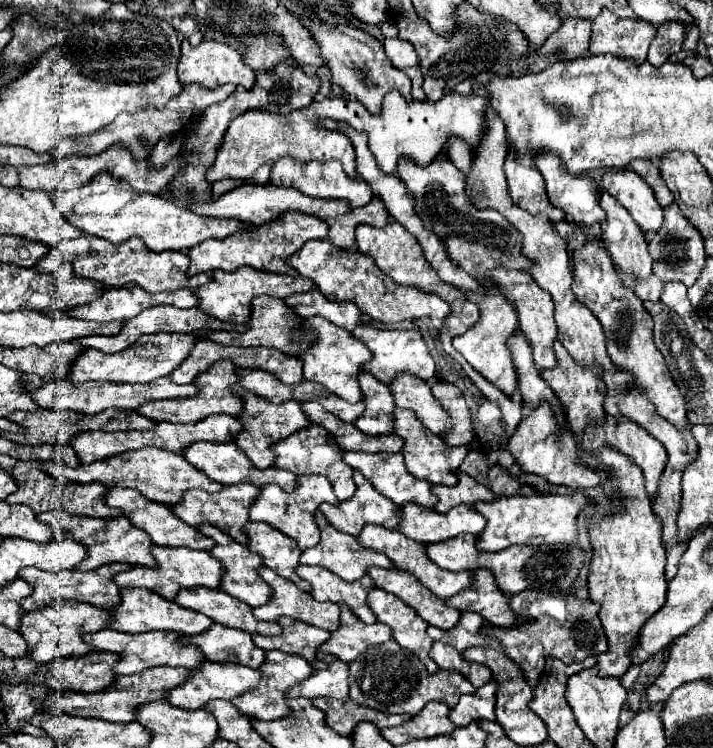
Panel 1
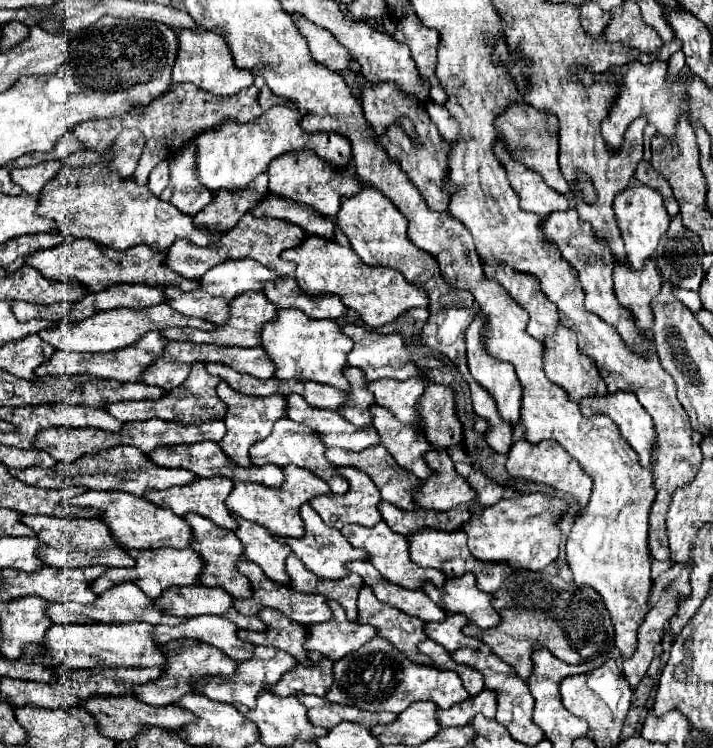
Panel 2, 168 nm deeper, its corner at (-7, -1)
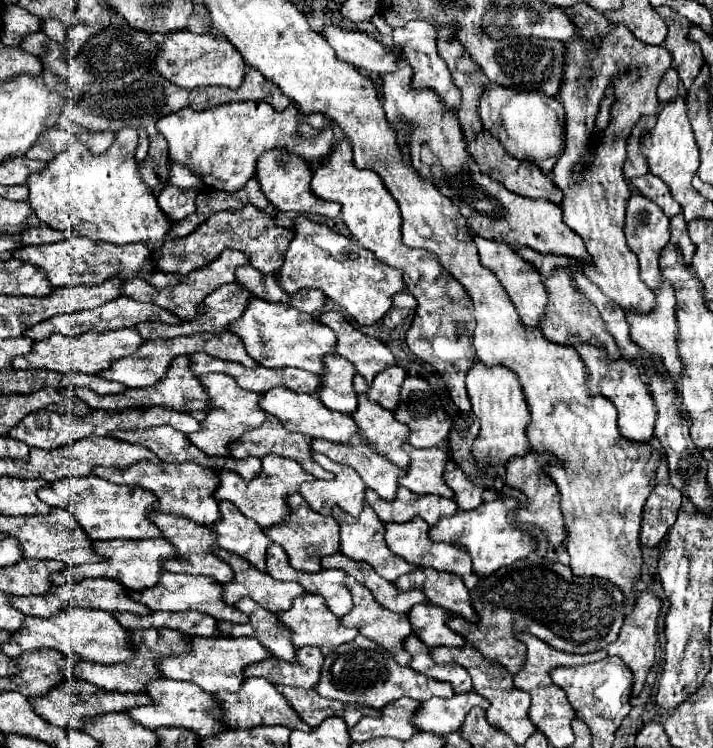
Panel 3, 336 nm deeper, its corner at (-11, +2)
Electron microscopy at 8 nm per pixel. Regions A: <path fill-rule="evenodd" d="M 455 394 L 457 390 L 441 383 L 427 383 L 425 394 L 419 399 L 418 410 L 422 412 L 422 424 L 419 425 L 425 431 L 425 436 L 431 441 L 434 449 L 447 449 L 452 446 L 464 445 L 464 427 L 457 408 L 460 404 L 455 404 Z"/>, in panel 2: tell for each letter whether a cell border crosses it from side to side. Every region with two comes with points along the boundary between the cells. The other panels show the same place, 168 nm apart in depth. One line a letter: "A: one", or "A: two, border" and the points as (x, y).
A: one

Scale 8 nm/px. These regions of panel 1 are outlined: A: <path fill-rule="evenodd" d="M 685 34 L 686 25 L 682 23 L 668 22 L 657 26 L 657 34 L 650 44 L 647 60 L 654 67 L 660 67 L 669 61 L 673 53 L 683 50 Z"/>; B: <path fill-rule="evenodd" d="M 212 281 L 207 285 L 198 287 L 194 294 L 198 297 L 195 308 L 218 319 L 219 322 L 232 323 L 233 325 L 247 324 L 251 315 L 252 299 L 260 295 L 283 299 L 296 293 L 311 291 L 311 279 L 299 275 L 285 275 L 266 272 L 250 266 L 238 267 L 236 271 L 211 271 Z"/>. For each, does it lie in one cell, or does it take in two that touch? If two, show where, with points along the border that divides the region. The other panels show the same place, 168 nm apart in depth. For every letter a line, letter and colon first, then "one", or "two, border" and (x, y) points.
A: one
B: one

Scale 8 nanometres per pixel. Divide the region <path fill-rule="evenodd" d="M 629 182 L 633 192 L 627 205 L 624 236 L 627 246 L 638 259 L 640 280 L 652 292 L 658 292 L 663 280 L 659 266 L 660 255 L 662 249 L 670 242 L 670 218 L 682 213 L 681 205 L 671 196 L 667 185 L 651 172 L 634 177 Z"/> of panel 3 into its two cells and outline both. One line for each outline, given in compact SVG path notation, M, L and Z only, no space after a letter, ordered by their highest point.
M651 172L643 176L634 177L629 182L633 191L656 203L664 211L667 218L682 213L681 205L671 196L667 185Z
M636 191L632 192L627 205L623 231L627 246L638 259L639 278L652 292L658 292L663 280L659 259L662 249L670 242L669 223L670 218L666 217L656 203Z

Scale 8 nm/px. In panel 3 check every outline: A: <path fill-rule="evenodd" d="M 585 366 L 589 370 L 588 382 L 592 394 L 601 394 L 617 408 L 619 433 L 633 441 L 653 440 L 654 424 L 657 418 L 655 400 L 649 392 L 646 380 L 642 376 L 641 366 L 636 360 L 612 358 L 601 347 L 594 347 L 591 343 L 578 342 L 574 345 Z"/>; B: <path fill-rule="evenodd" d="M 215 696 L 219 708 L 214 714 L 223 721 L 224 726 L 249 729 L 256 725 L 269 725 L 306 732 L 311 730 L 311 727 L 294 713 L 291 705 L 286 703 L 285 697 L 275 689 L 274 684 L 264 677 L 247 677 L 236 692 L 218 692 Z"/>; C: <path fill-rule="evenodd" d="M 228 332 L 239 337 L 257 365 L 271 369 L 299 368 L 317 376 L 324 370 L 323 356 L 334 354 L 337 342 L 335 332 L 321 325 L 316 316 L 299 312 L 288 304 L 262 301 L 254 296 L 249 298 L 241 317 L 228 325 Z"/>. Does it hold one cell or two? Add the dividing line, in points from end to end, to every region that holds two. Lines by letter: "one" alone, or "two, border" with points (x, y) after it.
A: one
B: one
C: one

